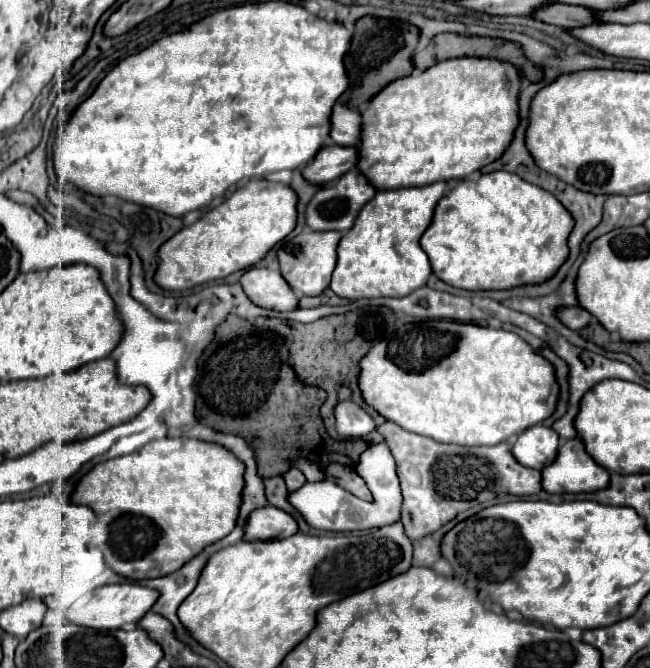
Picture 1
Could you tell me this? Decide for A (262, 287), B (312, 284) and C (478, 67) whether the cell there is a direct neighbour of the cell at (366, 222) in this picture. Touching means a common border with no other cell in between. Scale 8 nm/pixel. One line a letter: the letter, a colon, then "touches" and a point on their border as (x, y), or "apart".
A: apart
B: touches (336, 260)
C: touches (413, 186)

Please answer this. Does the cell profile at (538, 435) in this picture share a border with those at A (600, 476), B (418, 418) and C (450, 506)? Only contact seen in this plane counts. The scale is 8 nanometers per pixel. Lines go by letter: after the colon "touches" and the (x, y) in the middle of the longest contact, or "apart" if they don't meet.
A: touches (553, 460)
B: touches (528, 427)
C: touches (520, 461)

